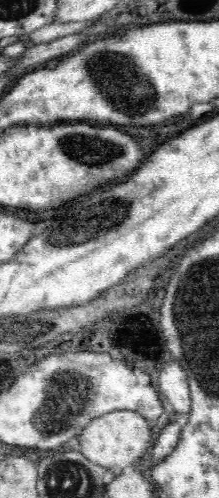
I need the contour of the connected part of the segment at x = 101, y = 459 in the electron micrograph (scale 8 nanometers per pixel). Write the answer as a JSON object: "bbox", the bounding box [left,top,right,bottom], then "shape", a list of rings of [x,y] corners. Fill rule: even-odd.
{"bbox":[77,410,153,470],"shape":[[[129,410],[115,411],[95,418],[77,436],[79,451],[93,464],[110,469],[119,466],[124,470],[141,464],[143,454],[151,449],[151,438],[153,429],[149,428],[149,421],[139,413]]]}

